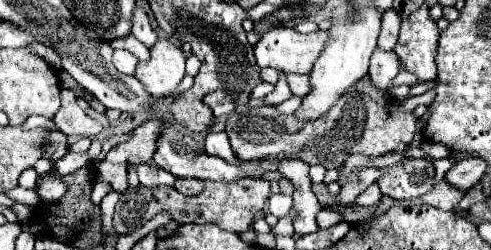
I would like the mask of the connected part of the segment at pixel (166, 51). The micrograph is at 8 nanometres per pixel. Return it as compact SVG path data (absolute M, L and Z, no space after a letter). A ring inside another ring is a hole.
M158 39L158 43L150 49L150 55L148 63L138 63L134 77L152 97L176 99L176 87L184 77L186 61L182 49L168 39Z

